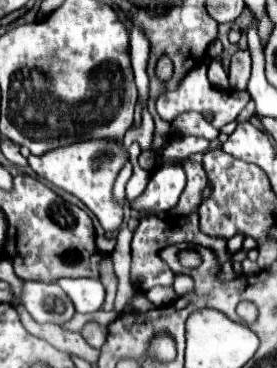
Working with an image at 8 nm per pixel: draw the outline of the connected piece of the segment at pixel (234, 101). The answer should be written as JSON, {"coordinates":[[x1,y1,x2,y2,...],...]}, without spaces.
{"coordinates":[[194,86,194,88,182,88,176,92,162,92,156,100,158,114,172,122,180,112,196,110,196,112,214,112,212,126,222,128,224,124,236,120,236,116,242,112,242,108,250,102,248,92,238,90,222,90,214,86]]}

